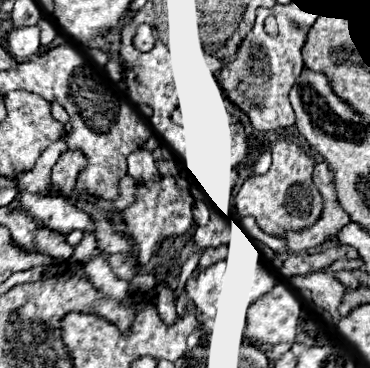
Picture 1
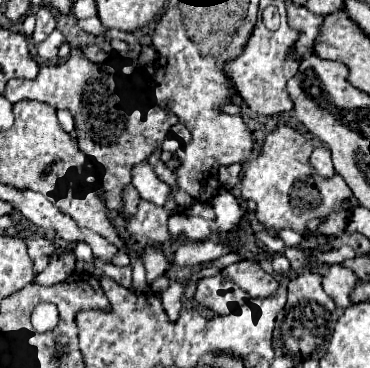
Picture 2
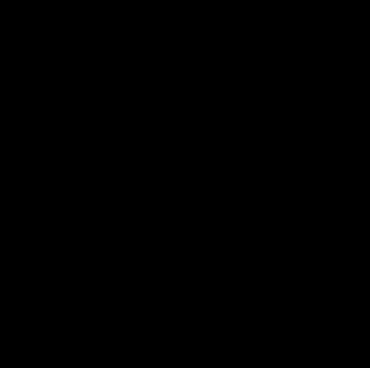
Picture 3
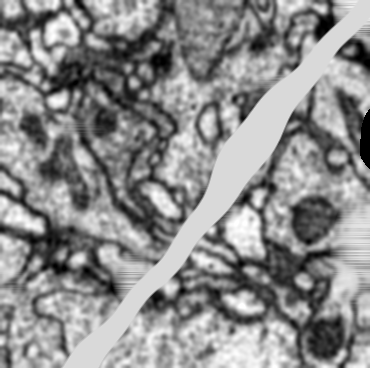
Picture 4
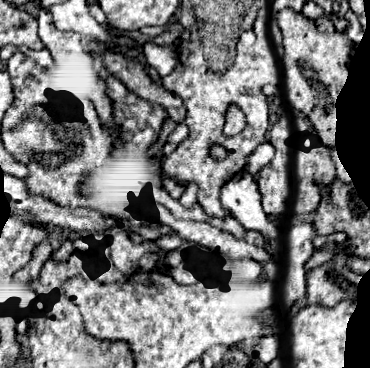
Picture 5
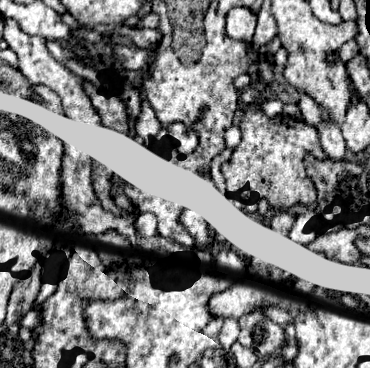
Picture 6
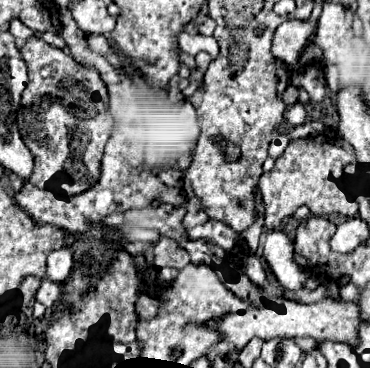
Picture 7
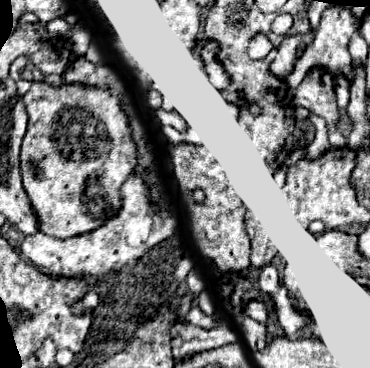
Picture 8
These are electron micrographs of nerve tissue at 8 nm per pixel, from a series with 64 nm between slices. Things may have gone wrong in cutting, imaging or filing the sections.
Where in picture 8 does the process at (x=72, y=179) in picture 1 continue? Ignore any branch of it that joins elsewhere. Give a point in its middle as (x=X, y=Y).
(x=76, y=153)

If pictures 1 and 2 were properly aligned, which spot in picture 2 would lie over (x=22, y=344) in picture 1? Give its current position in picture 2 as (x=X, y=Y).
(x=49, y=345)

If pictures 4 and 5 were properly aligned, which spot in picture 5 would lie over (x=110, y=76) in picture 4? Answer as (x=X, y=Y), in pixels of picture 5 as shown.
(x=125, y=61)

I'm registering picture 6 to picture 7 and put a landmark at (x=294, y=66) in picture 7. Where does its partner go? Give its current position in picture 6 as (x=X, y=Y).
(x=248, y=50)

